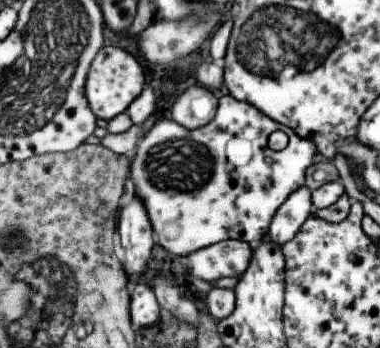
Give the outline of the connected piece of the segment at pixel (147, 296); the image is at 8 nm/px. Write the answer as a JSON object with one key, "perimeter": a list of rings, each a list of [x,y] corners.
{"perimeter":[[[136,284],[129,296],[129,317],[133,332],[159,321],[160,307],[148,285]]]}

